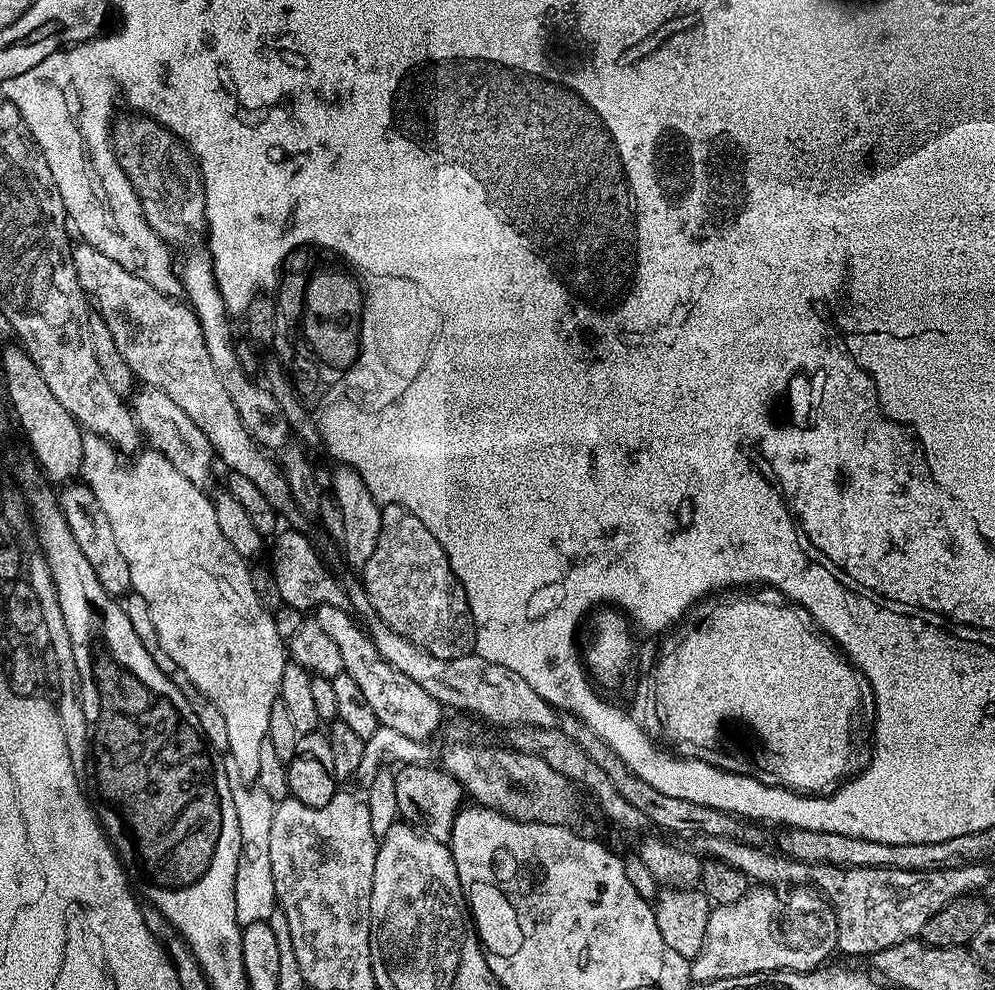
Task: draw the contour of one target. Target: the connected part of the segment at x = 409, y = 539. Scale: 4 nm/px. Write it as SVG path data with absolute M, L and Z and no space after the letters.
M400 504L383 505L377 545L362 569L362 583L378 618L382 618L390 630L402 634L402 638L443 660L475 653L476 623L466 598L466 590L462 590L462 582L446 558L446 550L442 550L438 538L430 534L427 526Z

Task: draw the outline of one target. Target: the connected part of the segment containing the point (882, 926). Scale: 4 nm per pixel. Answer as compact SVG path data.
M831 866L825 867L816 876L814 881L815 887L826 897L832 909L836 912L836 947L842 953L845 952L848 956L864 956L864 958L871 957L872 953L878 950L886 950L890 946L894 946L898 942L906 942L907 940L917 939L922 930L922 926L926 926L926 922L930 922L930 918L934 918L934 914L938 914L938 910L942 910L942 906L946 906L950 902L959 900L971 893L972 888L976 884L975 867L969 866L967 868L935 868L932 872L911 872L910 870L898 870L897 868L833 868Z

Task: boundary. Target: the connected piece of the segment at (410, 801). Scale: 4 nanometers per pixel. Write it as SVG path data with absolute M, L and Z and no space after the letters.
M427 762L405 764L395 769L395 797L398 800L399 819L420 829L426 836L445 842L452 839L454 818L462 807L466 793L460 783L443 767L431 768Z

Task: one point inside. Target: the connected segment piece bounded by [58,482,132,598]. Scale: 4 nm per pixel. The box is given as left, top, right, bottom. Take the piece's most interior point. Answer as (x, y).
(87, 524)

